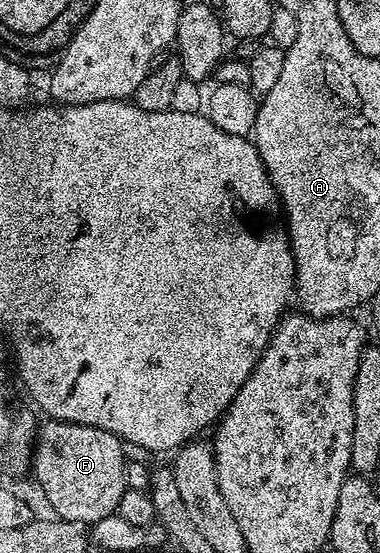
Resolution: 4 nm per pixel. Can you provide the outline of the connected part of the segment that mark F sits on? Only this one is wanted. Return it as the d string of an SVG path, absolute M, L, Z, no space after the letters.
M49 419L43 420L37 426L36 436L34 438L34 447L32 450L32 473L34 469L34 477L38 480L38 485L42 488L42 493L46 496L46 501L48 504L54 508L53 516L55 518L71 521L77 525L85 525L87 527L92 527L100 519L105 517L115 516L118 512L118 504L120 503L120 495L124 495L124 491L127 489L125 481L125 467L128 460L127 454L122 454L122 449L124 450L123 442L119 441L116 435L112 435L108 431L104 431L100 427L88 427L87 425L81 425L80 423L68 423L67 421L52 421Z

